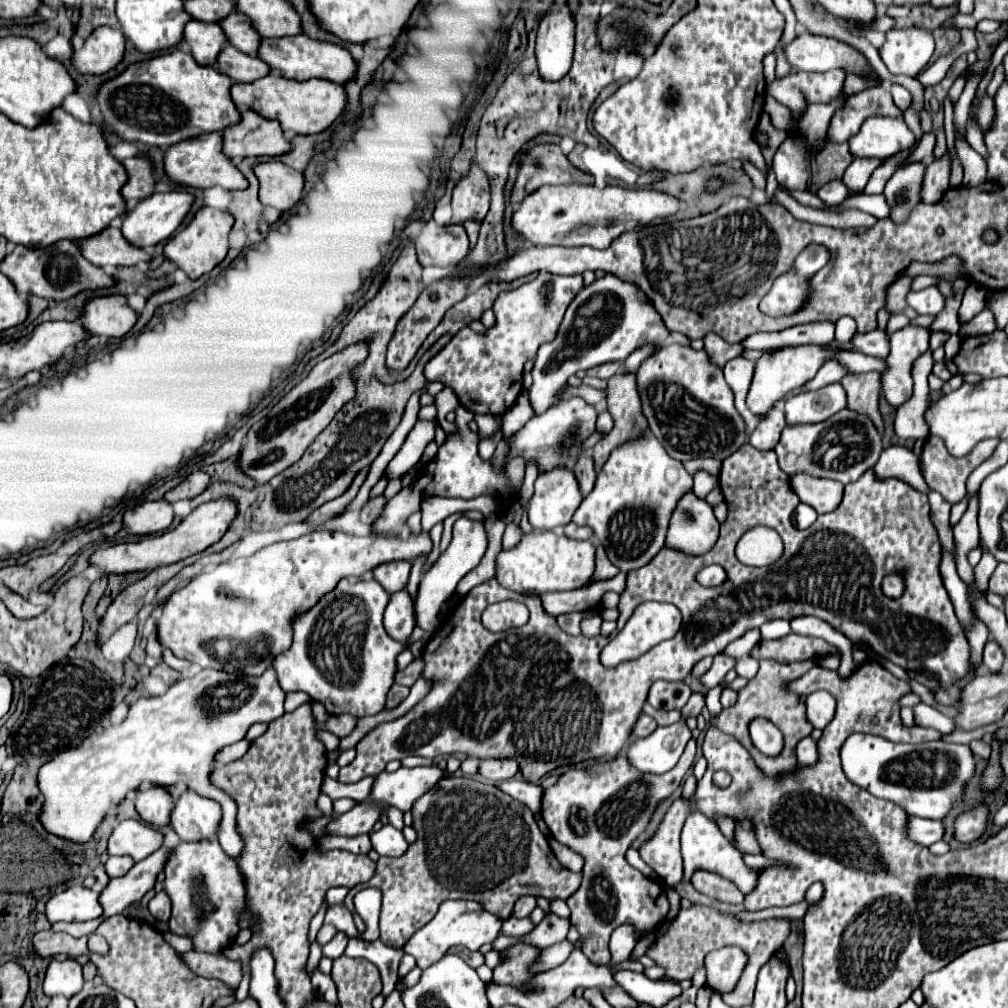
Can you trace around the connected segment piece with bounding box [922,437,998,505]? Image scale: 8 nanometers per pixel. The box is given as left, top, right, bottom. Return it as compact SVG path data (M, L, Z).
M928 437L924 441L924 447L922 447L922 477L926 479L928 487L938 491L948 503L960 503L966 495L966 479L968 475L982 463L986 461L994 449L998 445L998 439L990 439L990 441L982 441L982 445L976 445L966 457L952 457L944 445L944 441L940 437Z

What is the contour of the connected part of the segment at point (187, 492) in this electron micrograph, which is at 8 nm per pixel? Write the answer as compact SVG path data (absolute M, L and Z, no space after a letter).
M194 471L178 487L170 489L164 499L170 501L170 503L176 503L180 499L194 499L196 495L200 495L208 487L208 483L210 483L210 475L208 473Z

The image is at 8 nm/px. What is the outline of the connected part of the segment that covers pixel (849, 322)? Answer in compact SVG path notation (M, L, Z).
M852 317L838 319L838 323L836 323L836 341L846 343L854 337L854 333L856 333L856 321Z

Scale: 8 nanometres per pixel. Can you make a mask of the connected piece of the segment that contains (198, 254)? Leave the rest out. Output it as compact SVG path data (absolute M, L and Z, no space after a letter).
M202 207L194 219L188 223L188 227L184 227L182 231L178 231L164 247L164 255L176 263L190 279L198 279L206 273L210 273L218 263L222 263L226 259L228 253L228 233L234 225L234 217L230 213L212 209L212 207Z

